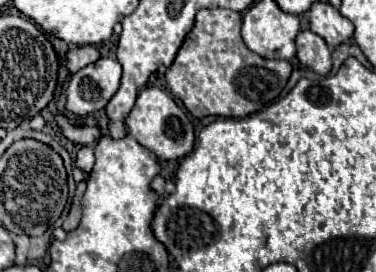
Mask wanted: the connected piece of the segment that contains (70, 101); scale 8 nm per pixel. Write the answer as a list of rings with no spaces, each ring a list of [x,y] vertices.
[[[115,59],[99,61],[73,73],[67,85],[67,111],[73,115],[89,115],[101,111],[117,93],[121,83],[121,65]]]

